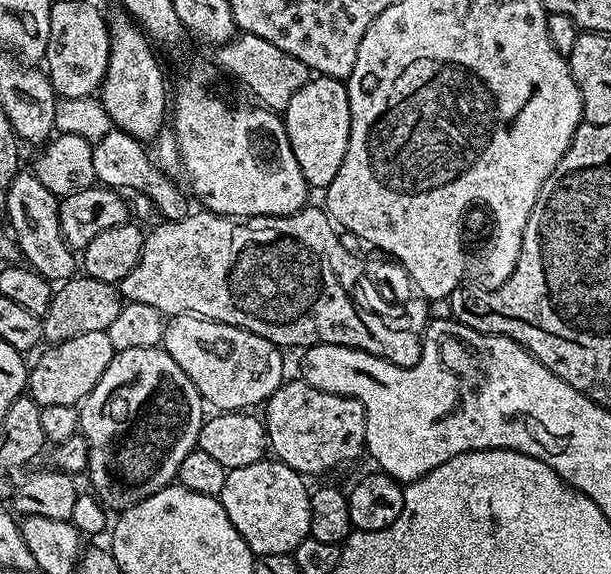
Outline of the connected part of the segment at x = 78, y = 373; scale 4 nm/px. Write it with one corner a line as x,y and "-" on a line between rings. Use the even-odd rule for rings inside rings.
89,331
89,335
77,335
73,339
56,341
45,349
38,354
40,357
36,359
35,365
33,361
29,369
29,396
41,407
78,406
89,395
89,391
97,387
97,379
105,375
105,367
109,367
116,355
106,331

